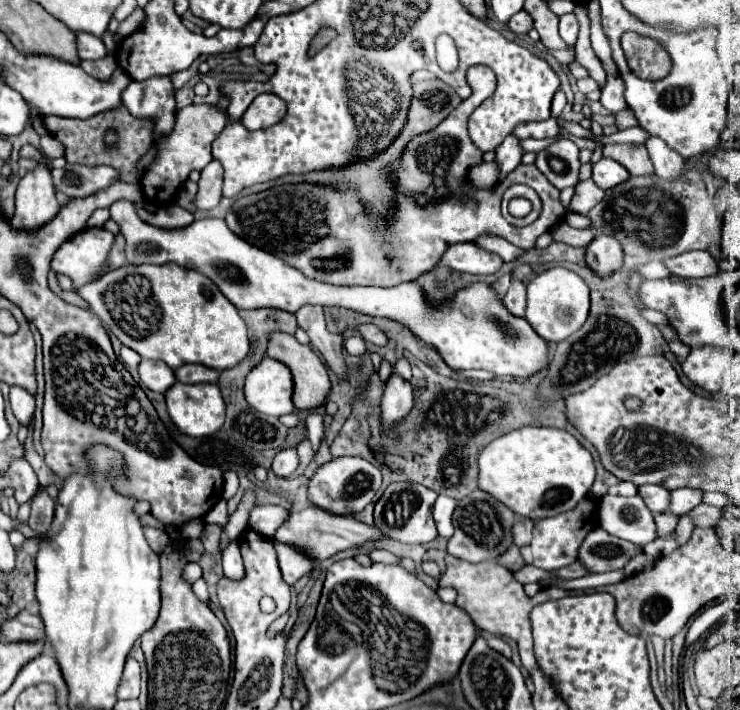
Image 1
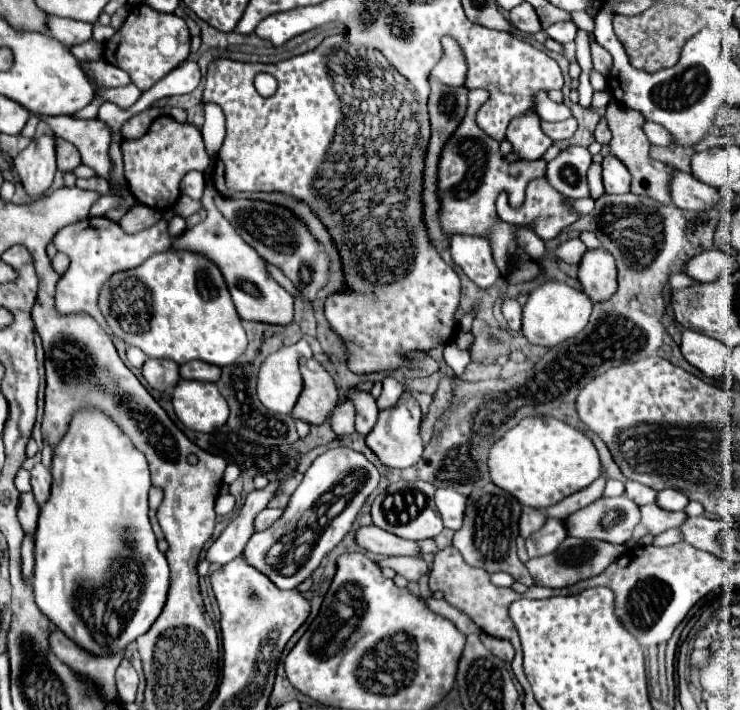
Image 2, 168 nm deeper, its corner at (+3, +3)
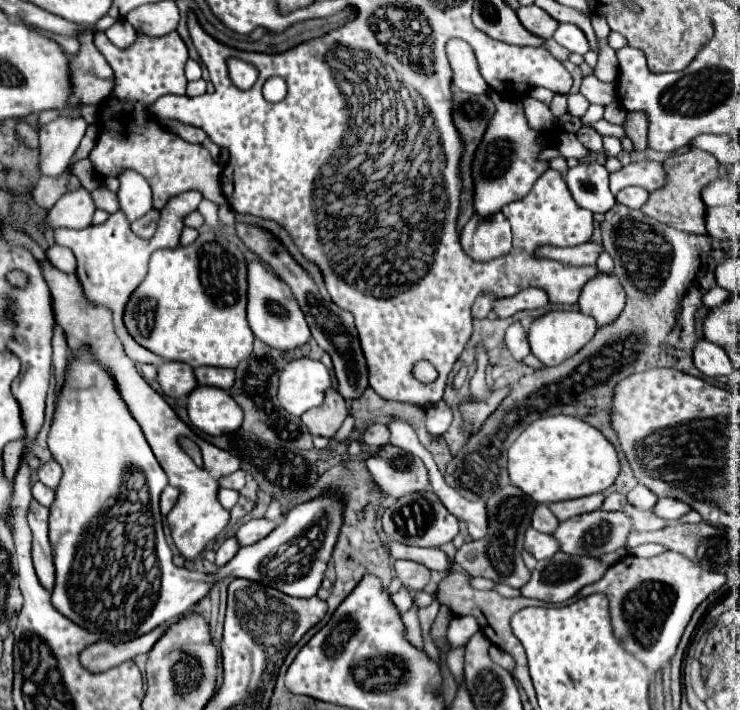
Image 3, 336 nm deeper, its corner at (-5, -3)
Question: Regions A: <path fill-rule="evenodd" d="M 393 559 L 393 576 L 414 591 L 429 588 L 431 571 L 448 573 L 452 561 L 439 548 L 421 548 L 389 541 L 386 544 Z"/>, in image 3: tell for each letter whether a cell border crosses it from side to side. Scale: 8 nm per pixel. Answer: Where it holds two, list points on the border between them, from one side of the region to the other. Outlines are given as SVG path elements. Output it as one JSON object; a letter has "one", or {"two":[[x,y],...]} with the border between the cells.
{"A":{"two":[[393,560],[398,558],[411,559],[424,565],[430,571]]}}

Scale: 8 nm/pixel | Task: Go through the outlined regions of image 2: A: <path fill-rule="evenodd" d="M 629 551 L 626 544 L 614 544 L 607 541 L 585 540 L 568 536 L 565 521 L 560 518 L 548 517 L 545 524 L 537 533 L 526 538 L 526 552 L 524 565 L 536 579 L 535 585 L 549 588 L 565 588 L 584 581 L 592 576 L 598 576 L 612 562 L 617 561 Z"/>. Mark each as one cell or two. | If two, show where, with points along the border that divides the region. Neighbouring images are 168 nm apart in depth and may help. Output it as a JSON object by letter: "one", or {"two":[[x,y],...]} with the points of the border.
{"A":{"two":[[568,536],[551,553],[547,553],[544,556],[527,558]]}}

